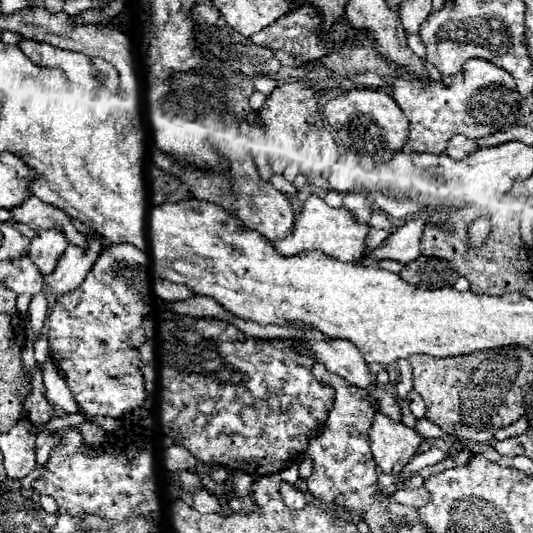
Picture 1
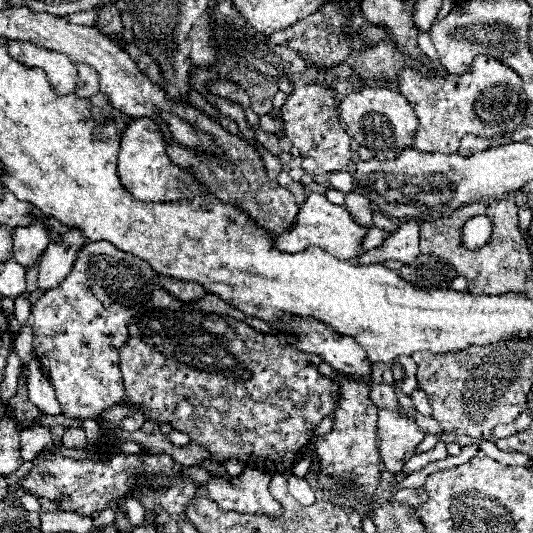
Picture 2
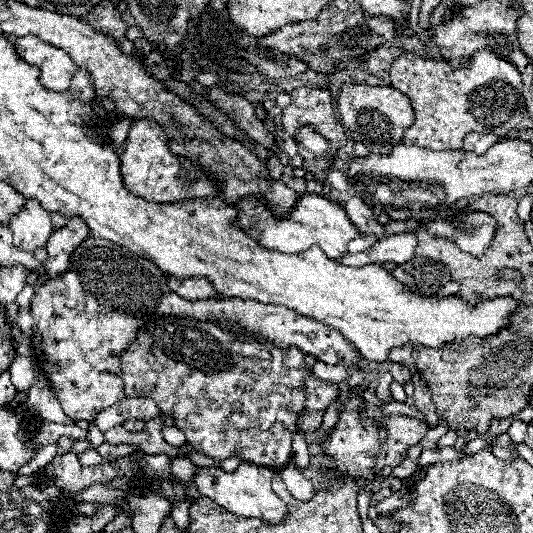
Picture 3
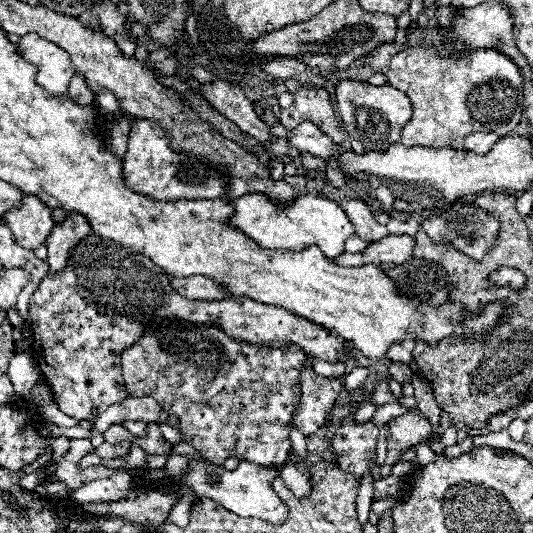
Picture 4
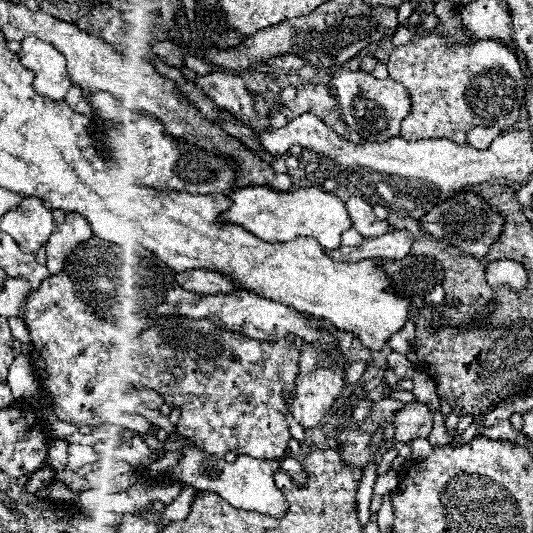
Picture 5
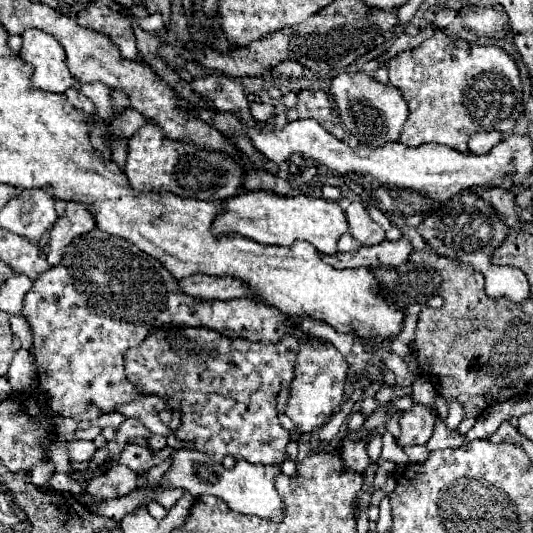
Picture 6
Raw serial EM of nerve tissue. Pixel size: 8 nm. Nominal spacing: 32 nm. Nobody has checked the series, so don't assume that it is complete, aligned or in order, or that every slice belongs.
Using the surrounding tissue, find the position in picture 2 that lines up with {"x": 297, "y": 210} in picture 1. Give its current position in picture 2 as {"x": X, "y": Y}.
{"x": 302, "y": 208}

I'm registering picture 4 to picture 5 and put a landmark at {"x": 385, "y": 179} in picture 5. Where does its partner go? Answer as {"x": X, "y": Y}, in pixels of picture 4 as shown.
{"x": 384, "y": 185}

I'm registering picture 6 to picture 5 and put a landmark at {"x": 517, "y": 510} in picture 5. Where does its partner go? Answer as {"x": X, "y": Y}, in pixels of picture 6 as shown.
{"x": 516, "y": 516}

